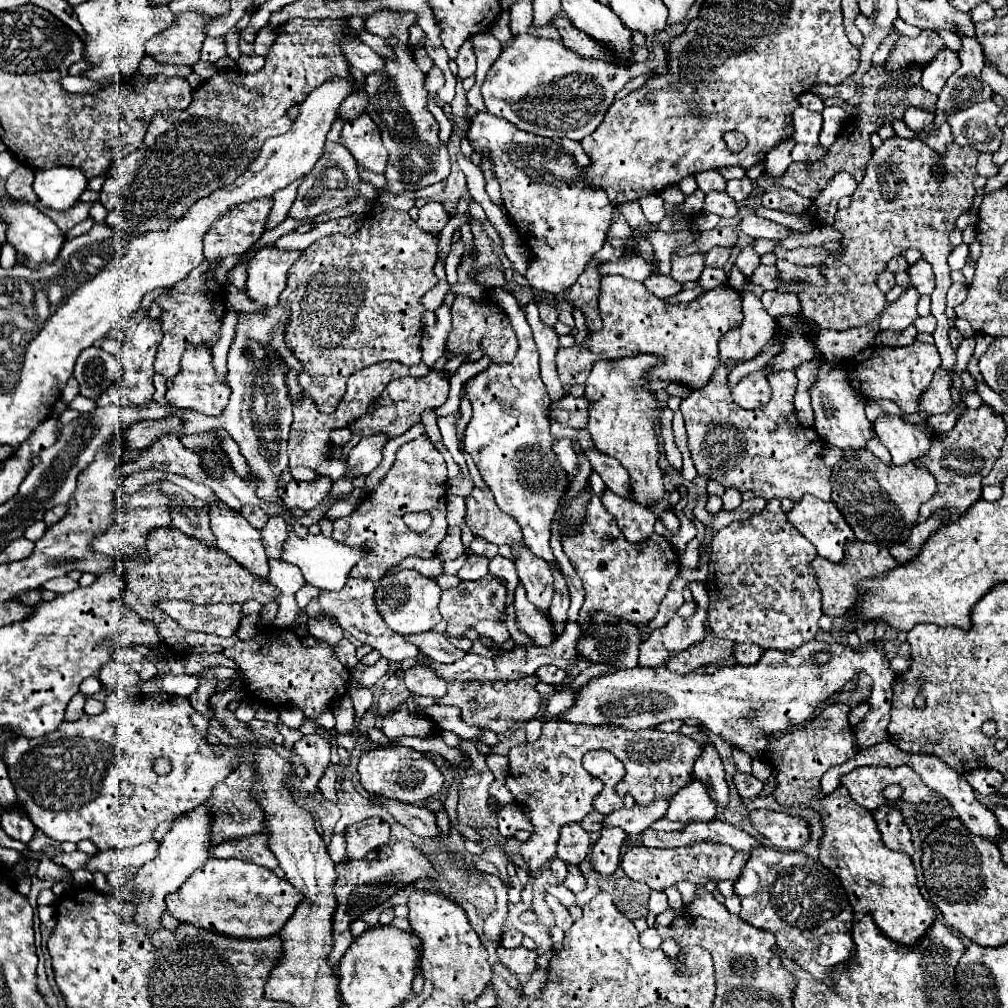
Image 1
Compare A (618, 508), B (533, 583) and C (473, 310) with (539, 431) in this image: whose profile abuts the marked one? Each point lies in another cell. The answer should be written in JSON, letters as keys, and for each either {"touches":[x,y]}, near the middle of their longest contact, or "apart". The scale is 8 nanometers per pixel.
{"A":"apart","B":{"touches":[537,555]},"C":{"touches":[511,327]}}

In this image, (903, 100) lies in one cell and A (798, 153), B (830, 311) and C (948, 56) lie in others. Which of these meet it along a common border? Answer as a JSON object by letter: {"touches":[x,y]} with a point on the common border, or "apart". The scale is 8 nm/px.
{"A":{"touches":[814,161]},"B":{"touches":[866,167]},"C":{"touches":[923,88]}}

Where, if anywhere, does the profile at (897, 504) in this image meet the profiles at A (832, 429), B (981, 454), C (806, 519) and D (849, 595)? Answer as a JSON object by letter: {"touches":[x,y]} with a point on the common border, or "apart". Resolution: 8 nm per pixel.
{"A":{"touches":[854,450]},"B":{"touches":[935,483]},"C":{"touches":[844,518]},"D":{"touches":[873,543]}}

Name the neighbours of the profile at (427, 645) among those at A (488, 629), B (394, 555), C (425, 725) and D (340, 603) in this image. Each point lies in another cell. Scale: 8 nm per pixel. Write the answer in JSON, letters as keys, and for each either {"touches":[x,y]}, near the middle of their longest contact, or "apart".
{"A":"apart","B":"apart","C":"apart","D":{"touches":[412,643]}}

